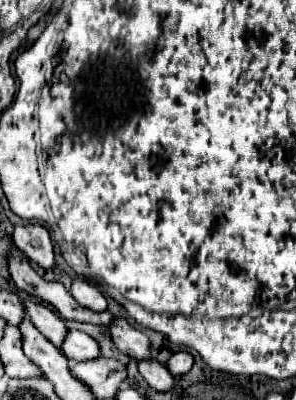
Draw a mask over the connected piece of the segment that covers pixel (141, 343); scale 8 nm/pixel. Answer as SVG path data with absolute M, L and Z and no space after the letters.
M113 318L109 324L109 334L113 344L119 348L119 352L123 352L129 358L135 360L145 360L151 358L149 352L149 340L143 332L135 330L133 326L129 326L123 318Z

